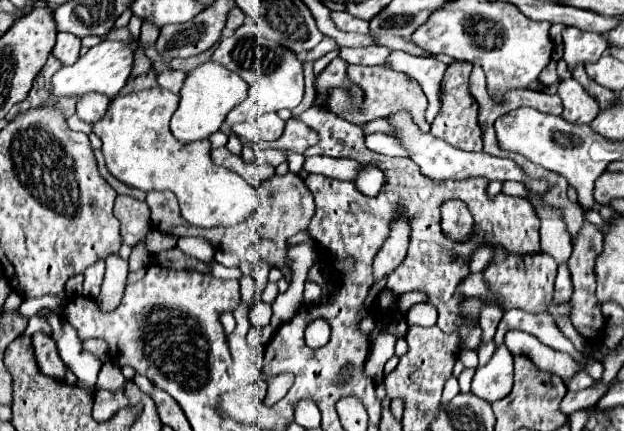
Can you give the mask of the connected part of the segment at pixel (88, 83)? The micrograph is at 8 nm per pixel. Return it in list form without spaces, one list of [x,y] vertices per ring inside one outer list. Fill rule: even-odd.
[[[102,41],[92,47],[86,55],[82,55],[74,65],[64,65],[52,77],[52,95],[56,99],[62,97],[82,97],[84,93],[104,93],[106,97],[116,97],[118,91],[126,85],[130,69],[134,63],[134,51],[128,43],[120,41]]]

